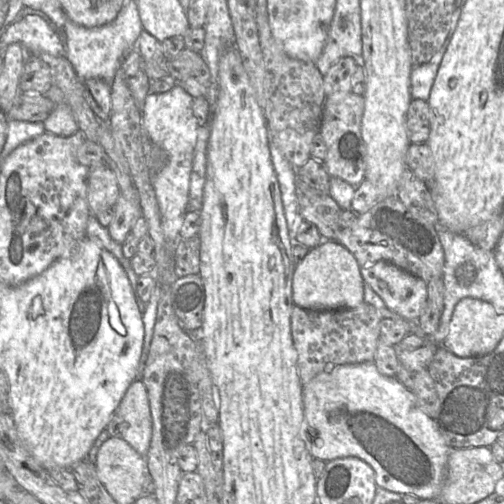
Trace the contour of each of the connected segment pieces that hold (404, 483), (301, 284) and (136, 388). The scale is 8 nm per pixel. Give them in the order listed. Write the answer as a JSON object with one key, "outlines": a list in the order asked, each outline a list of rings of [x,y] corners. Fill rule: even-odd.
{"outlines":[[[[374,362],[343,364],[324,371],[302,386],[304,420],[300,437],[313,458],[325,462],[355,456],[369,464],[375,472],[377,487],[400,494],[412,494],[420,500],[438,500],[446,479],[451,452],[436,421],[424,413],[414,393],[396,377],[382,375]]],[[[322,240],[295,268],[292,280],[295,306],[306,310],[355,308],[364,302],[363,296],[364,281],[360,266],[352,253],[337,241]]],[[[141,379],[131,383],[116,412],[123,420],[119,437],[145,457],[151,441],[152,420],[147,389]]]]}

